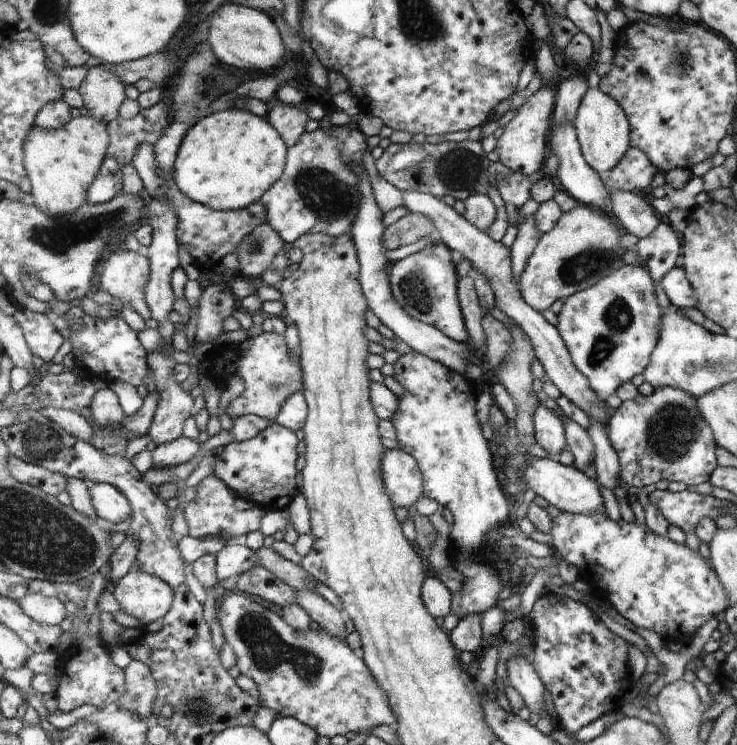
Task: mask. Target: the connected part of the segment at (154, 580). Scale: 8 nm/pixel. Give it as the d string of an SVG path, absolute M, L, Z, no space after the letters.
M132 570L113 593L122 610L146 622L146 627L157 620L163 620L172 610L174 587L160 576Z

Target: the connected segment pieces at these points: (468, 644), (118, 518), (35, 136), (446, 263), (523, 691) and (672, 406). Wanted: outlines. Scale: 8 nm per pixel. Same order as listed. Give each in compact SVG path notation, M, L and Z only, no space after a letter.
M476 613L461 615L456 624L456 628L450 631L450 640L454 642L454 648L458 650L467 650L477 655L480 651L480 642L482 642L482 620L483 614Z
M90 484L92 500L101 518L111 524L124 522L133 516L133 506L130 499L114 484Z
M90 116L72 119L66 128L44 130L36 128L26 140L26 168L33 181L33 196L38 208L56 218L76 214L84 204L90 203L90 188L98 180L109 157L111 134L109 126Z
M444 242L426 244L424 249L391 264L388 268L388 284L392 290L394 300L402 310L420 322L434 326L446 336L465 339L465 314L462 312L460 302L456 298L456 272L450 260L448 246Z
M524 655L510 657L507 661L508 683L516 688L516 692L522 696L526 708L530 710L528 723L535 727L540 716L540 710L544 708L544 690L542 681L533 664Z
M656 388L649 396L636 395L634 399L622 401L622 404L611 411L610 420L606 424L608 440L616 451L620 464L620 480L624 486L644 487L656 484L660 480L678 481L686 486L706 484L710 476L718 468L716 460L717 441L706 420L702 418L696 396L686 394L680 388Z

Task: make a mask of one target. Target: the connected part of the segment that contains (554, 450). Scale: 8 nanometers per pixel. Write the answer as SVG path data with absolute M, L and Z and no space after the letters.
M538 404L538 408L534 410L533 428L536 443L548 454L558 456L562 450L567 448L562 420L542 404Z

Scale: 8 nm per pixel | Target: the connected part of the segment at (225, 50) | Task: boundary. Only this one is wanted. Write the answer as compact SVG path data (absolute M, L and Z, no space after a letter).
M224 4L213 15L207 40L224 64L244 70L270 72L280 68L284 60L288 60L280 32L276 30L274 22L268 18L268 13L262 14L260 9L254 10L238 4Z

